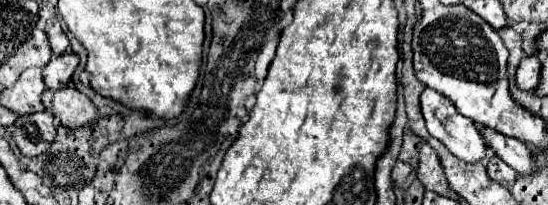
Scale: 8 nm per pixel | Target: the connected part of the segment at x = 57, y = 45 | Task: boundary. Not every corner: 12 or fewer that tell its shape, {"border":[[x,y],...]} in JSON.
{"border":[[57,17],[47,21],[45,33],[53,55],[69,49]]}

